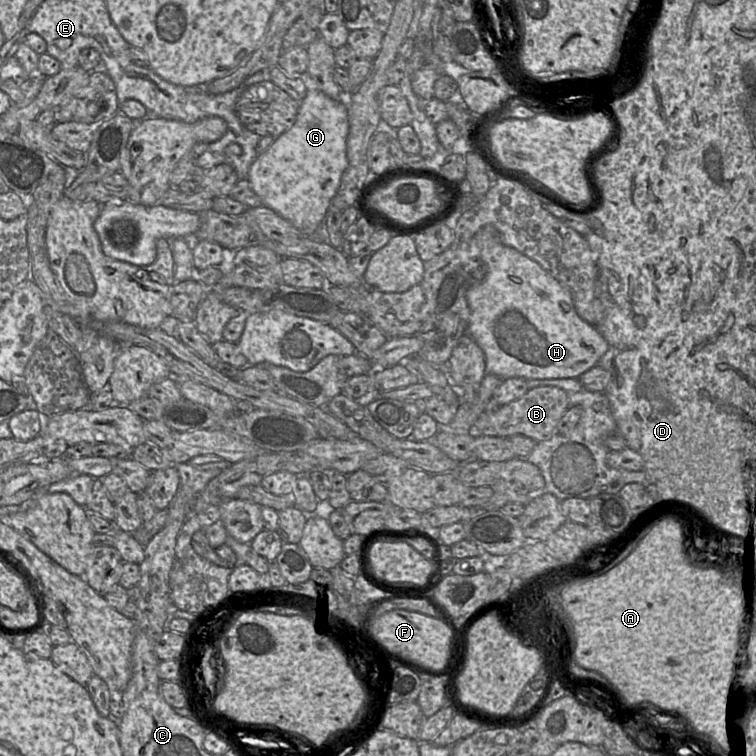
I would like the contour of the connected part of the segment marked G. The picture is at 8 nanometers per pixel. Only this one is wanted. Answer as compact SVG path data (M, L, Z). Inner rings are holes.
M309 88L299 104L294 125L257 155L249 169L248 182L264 206L281 215L303 235L318 238L318 229L348 166L348 105L346 100L332 99L317 88Z

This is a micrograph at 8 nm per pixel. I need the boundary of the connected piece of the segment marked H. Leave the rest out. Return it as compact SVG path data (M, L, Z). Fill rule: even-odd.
M484 226L474 236L474 252L486 265L487 274L483 281L473 284L467 291L471 310L467 333L485 355L486 373L500 379L579 378L597 365L609 344L595 326L577 314L567 286L536 261L503 244L500 233L493 226Z

